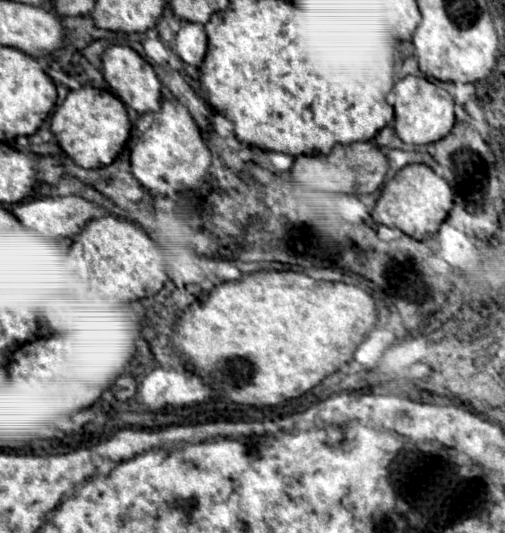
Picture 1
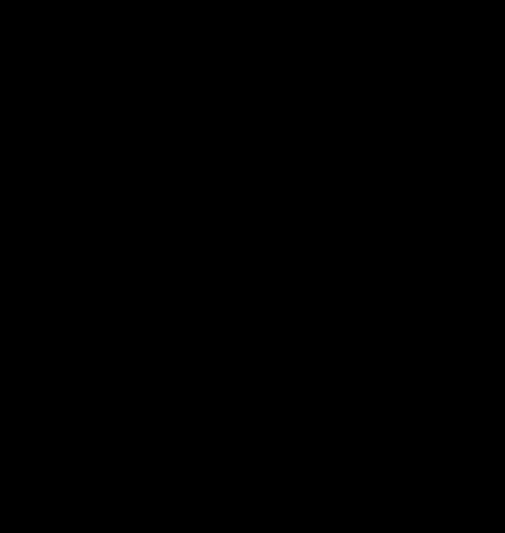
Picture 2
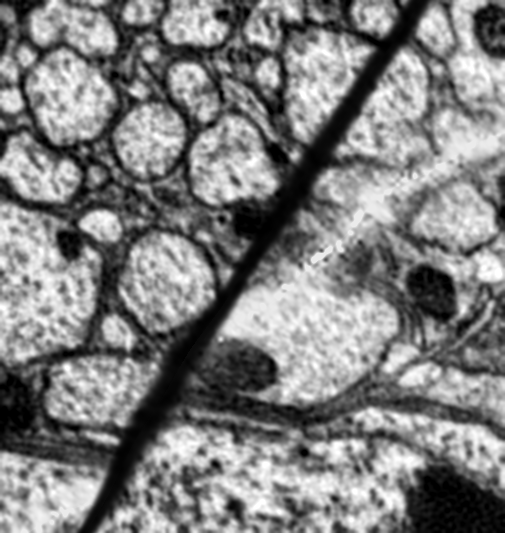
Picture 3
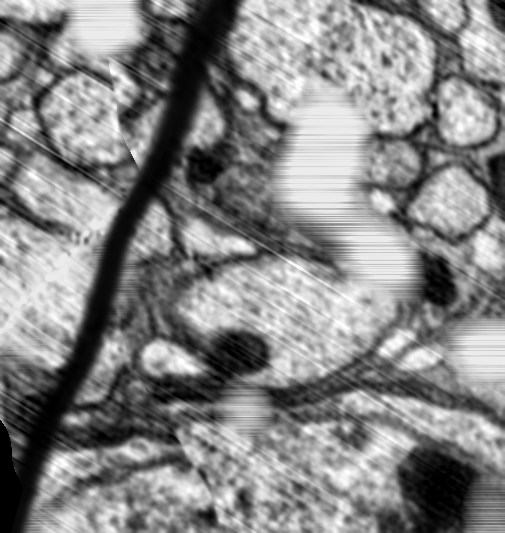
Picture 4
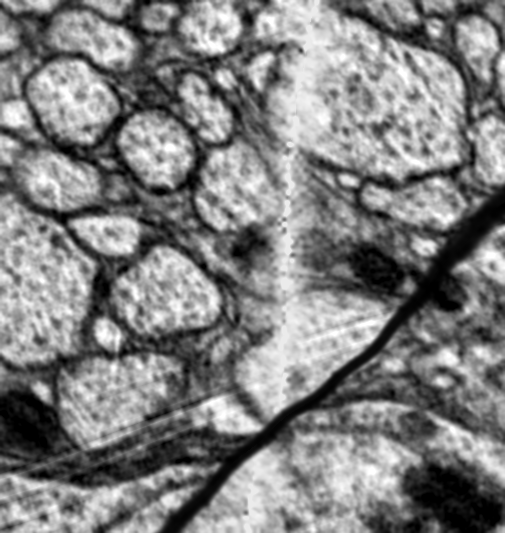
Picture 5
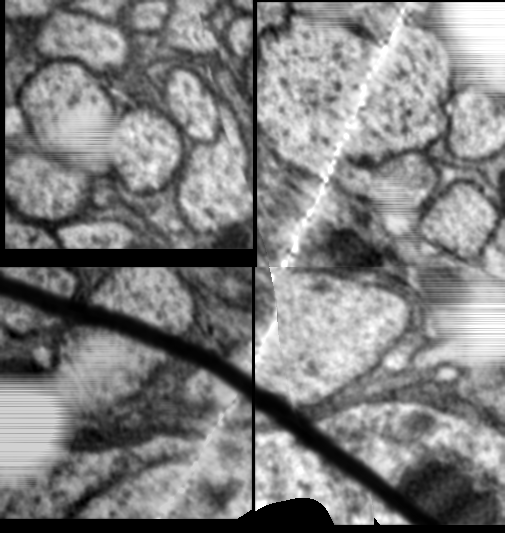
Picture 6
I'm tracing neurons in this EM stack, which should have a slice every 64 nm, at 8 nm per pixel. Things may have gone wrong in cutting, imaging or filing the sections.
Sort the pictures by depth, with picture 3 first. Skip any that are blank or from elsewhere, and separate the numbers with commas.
3, 4, 1, 6, 5

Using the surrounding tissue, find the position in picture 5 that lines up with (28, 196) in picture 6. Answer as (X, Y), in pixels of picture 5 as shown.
(35, 187)

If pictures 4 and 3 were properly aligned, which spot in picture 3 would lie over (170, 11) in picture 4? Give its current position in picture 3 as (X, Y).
(144, 19)

